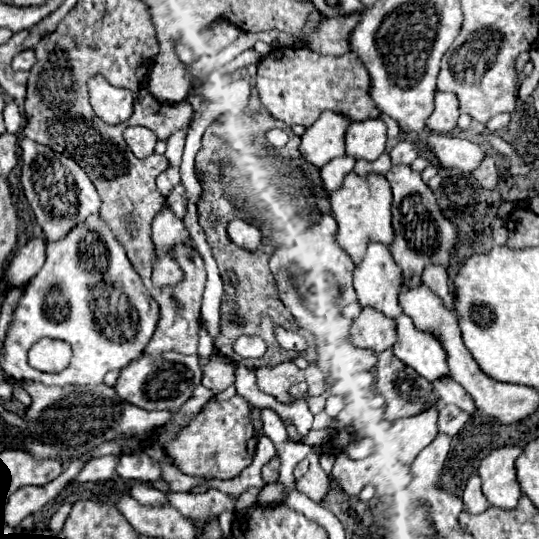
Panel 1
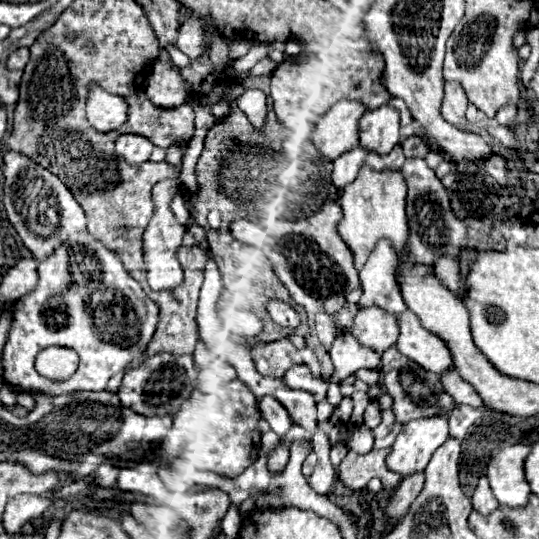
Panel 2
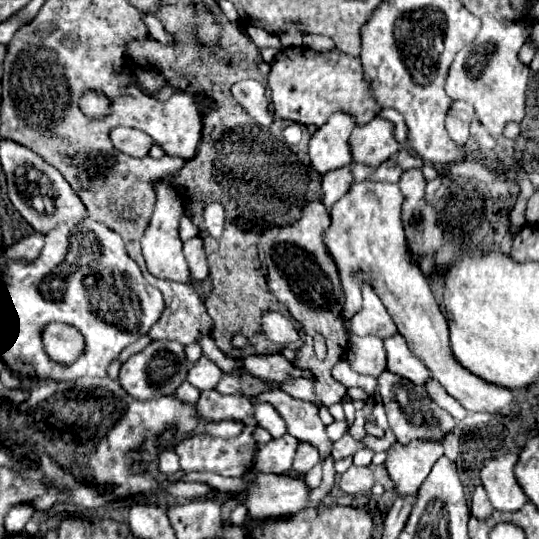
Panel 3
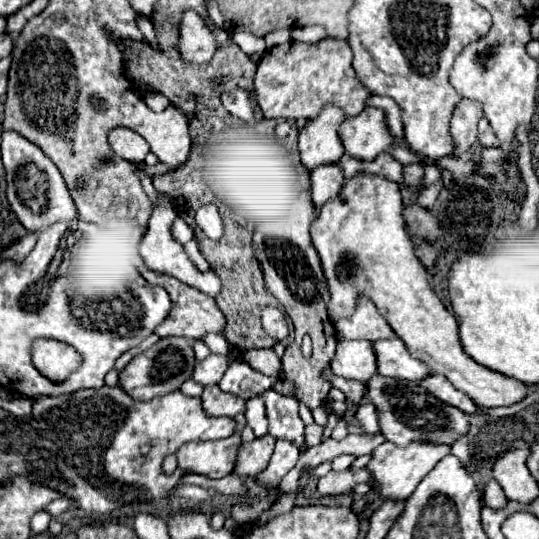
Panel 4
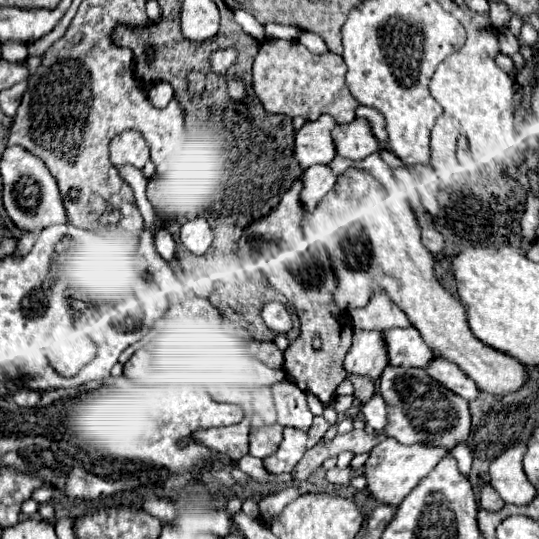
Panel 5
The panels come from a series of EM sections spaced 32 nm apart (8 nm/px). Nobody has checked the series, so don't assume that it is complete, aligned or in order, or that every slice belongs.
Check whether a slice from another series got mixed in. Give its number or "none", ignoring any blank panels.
none

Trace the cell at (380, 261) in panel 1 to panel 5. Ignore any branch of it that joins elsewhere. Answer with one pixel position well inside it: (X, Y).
(381, 314)

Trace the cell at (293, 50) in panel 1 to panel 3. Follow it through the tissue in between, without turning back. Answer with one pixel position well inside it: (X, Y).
(308, 88)

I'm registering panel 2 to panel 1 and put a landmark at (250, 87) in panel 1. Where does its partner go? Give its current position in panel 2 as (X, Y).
(264, 97)

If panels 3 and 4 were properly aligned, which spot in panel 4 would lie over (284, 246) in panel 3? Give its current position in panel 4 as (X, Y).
(277, 242)

